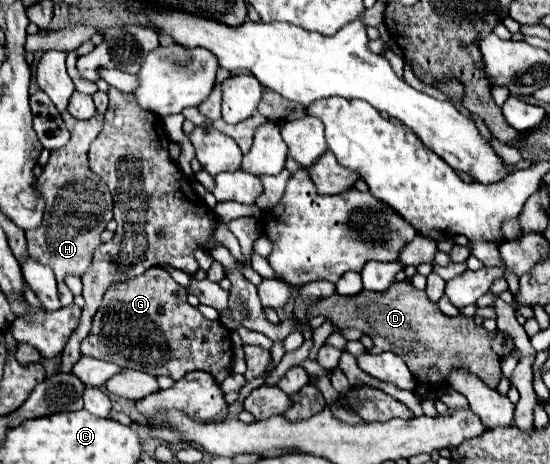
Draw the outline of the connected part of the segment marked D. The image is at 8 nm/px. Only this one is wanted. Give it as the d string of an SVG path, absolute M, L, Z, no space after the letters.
M395 282L391 288L383 292L361 290L357 296L339 296L333 294L329 298L317 300L307 308L307 316L323 316L337 330L359 328L367 336L373 338L375 348L371 354L393 352L401 356L415 376L417 382L427 384L427 368L435 364L443 376L453 368L467 368L473 374L481 376L481 380L489 388L497 388L501 376L499 356L491 350L491 340L495 334L487 332L483 326L475 326L473 318L455 316L449 318L439 312L437 304L429 302L423 290L413 288L411 282Z

